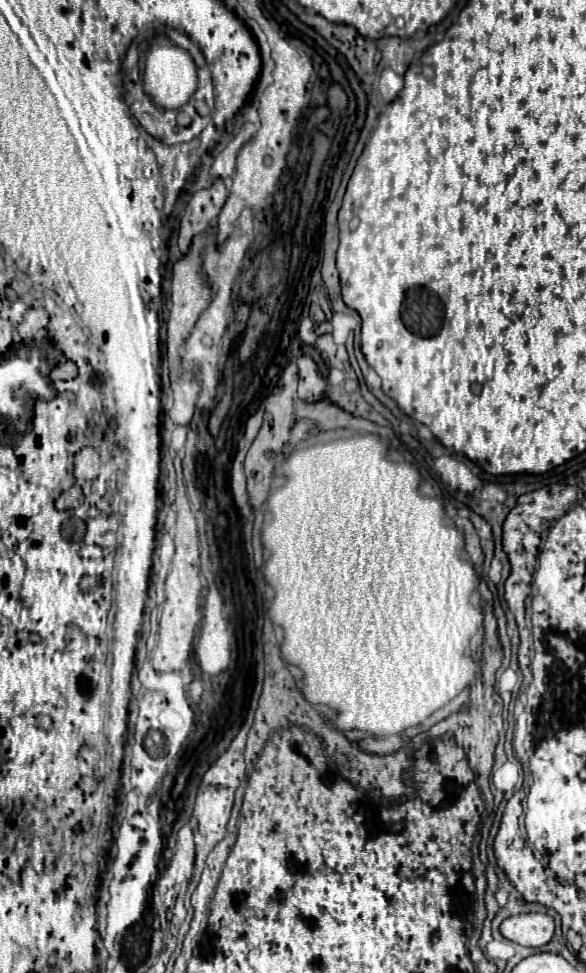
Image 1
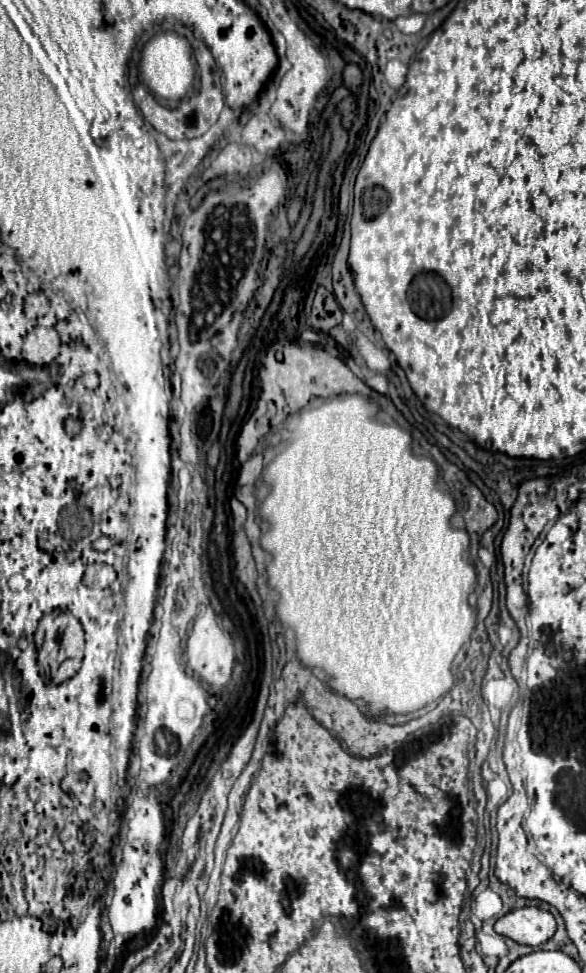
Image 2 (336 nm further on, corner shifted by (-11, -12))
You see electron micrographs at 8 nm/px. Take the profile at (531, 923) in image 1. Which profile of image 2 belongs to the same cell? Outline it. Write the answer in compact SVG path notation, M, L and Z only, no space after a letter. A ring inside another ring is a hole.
M523 907L503 915L495 923L495 931L503 937L511 937L515 943L539 947L555 935L555 919L549 911L537 907Z

